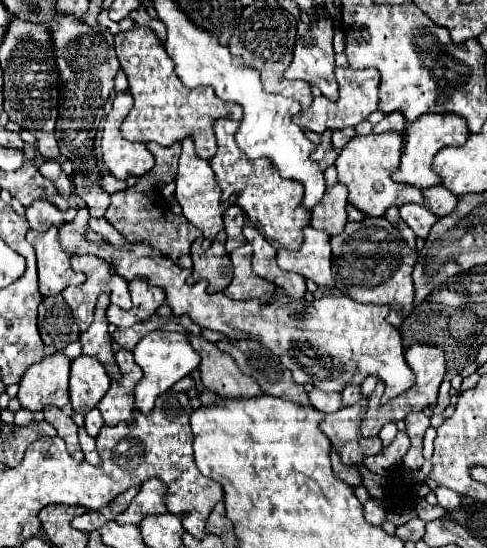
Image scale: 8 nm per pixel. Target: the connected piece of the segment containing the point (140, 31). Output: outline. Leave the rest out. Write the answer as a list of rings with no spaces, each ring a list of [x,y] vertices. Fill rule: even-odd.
[[[135,27],[131,31],[121,31],[115,35],[115,51],[129,79],[129,91],[135,99],[135,107],[123,121],[123,137],[133,143],[155,141],[163,147],[171,147],[185,137],[193,137],[197,155],[211,159],[217,153],[217,141],[213,133],[213,123],[221,117],[241,121],[243,109],[237,103],[221,101],[211,87],[185,87],[175,75],[175,65],[165,53],[163,43],[149,27]]]

